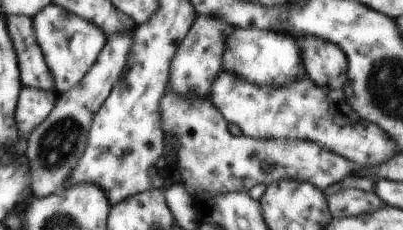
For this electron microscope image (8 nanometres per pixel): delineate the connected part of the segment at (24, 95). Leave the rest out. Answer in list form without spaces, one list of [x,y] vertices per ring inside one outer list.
[[[33,87],[22,89],[18,98],[19,130],[29,134],[37,124],[41,124],[53,112],[57,104],[56,91],[41,90]]]

